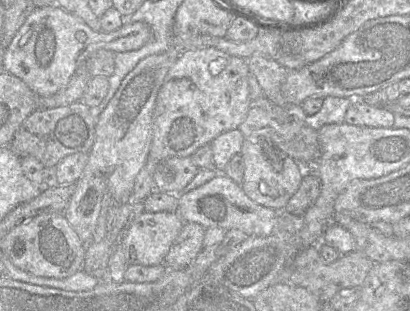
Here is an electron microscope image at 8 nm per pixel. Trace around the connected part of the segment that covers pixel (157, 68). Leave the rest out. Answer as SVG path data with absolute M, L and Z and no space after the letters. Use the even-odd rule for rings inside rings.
M167 50L163 53L150 55L150 56L147 56L144 59L140 60L139 63L135 66L135 68L124 77L117 92L112 97L112 99L109 101L109 103L104 108L104 110L99 114L99 116L96 120L95 141L92 145L91 150L89 151L89 158L88 158L87 164L86 164L79 180L76 183L76 190L75 190L74 194L72 195L67 208L63 212L64 216L66 217L66 219L68 220L70 225L72 226L72 228L78 234L80 239L83 241L84 248L85 248L85 242L87 242L88 245L93 242L94 232L96 230L98 220L99 220L101 214L106 215L106 226L107 226L107 213L108 213L109 208L114 204L124 204L124 203L127 203L130 201L130 196L131 196L133 188L134 188L136 177L139 174L139 172L143 169L143 167L146 165L146 162L148 160L151 142L152 142L152 138L153 138L153 129L152 129L153 113L154 113L154 110L156 107L157 96L158 96L159 91L165 82L166 75L167 75L168 71L170 70L170 68L172 67L172 65L174 64L174 62L176 61L176 59L179 57L179 55L181 53L182 52L177 52L177 50Z

